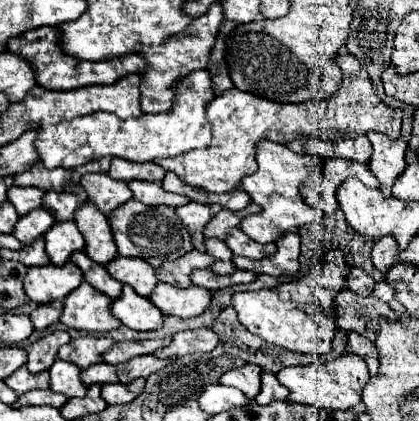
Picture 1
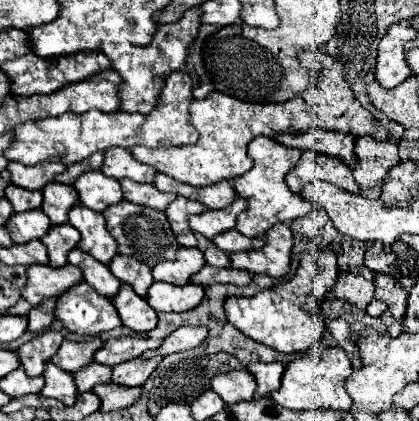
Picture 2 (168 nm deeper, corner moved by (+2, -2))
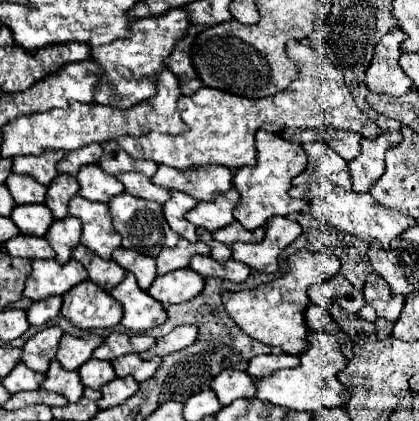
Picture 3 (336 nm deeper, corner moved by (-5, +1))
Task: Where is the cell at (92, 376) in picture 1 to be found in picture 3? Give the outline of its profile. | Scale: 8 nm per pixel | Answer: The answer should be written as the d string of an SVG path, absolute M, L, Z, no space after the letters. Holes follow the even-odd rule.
M91 358L87 360L79 370L79 376L81 376L81 382L89 388L101 388L103 384L115 380L115 372L113 372L113 366L111 362L105 362L105 360L97 360L97 358Z

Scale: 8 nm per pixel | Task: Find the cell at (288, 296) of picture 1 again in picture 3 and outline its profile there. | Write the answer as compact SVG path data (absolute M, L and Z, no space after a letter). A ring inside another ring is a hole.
M299 250L287 258L287 274L253 290L243 292L223 292L223 306L229 318L251 338L281 350L285 354L301 354L307 350L309 328L305 324L305 308L309 306L307 288L333 278L339 272L339 258L331 252L307 252Z

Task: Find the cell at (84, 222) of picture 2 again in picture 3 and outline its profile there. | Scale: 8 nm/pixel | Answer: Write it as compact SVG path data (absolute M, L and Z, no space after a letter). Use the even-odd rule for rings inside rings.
M75 196L69 202L69 214L83 222L81 242L91 248L95 254L105 260L111 258L111 252L121 246L121 236L115 232L111 224L111 214L107 204L89 202L81 196Z

